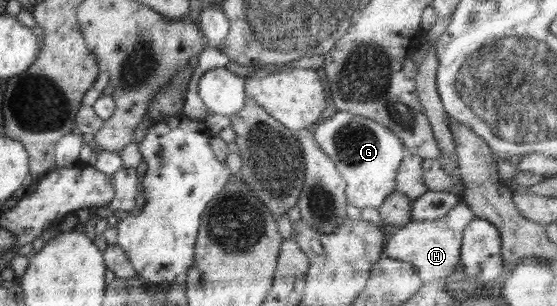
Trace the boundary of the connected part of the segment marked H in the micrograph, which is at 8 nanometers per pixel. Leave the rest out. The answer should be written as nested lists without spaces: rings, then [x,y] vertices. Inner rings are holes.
[[[462,201],[438,220],[412,220],[402,228],[389,231],[380,256],[382,259],[396,259],[413,264],[424,283],[442,278],[453,283],[452,274],[461,266],[459,260],[464,230],[474,219],[472,209]]]

